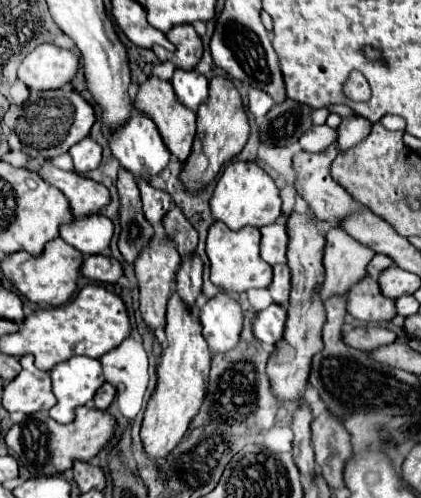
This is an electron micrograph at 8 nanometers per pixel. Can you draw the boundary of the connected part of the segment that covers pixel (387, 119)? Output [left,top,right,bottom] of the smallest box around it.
[381,115,405,131]

